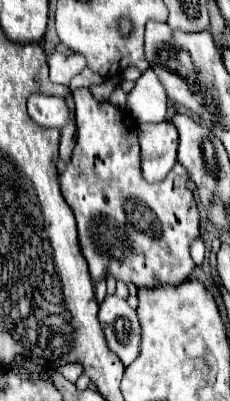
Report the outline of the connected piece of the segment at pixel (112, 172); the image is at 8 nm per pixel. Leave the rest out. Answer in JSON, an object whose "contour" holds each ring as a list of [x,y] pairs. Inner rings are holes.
{"contour":[[[75,90],[75,116],[77,116],[77,142],[73,148],[71,162],[65,172],[59,174],[61,192],[71,206],[83,256],[89,264],[89,274],[93,282],[113,274],[117,280],[133,282],[137,288],[155,288],[159,284],[179,284],[189,278],[195,264],[191,260],[191,244],[201,236],[199,210],[193,198],[193,192],[187,188],[191,180],[189,172],[177,164],[165,182],[147,184],[141,178],[139,166],[139,142],[137,142],[137,122],[123,114],[121,108],[115,108],[109,102],[97,102],[89,90]],[[117,248],[125,254],[117,258]]]}

